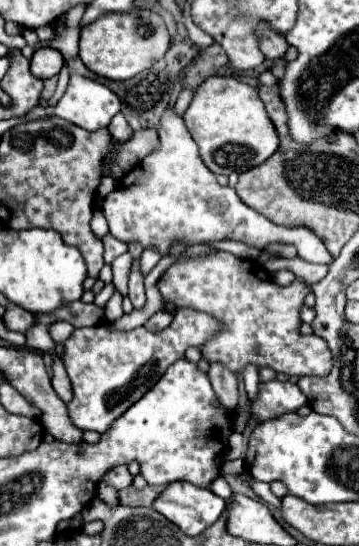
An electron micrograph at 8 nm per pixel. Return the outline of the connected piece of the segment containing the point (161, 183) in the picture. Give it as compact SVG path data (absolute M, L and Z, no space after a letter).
M170 104L170 108L162 114L162 120L158 124L158 134L160 134L160 150L144 158L132 172L128 172L118 182L116 190L110 192L102 202L102 214L108 220L112 236L124 242L140 242L144 248L152 246L162 256L168 254L170 244L176 240L188 242L188 244L202 244L202 242L230 238L230 240L242 240L256 248L264 248L270 242L286 242L286 244L294 244L298 250L298 258L306 262L318 262L318 264L334 262L334 258L330 256L330 252L326 252L326 246L322 244L322 240L318 240L318 236L314 236L314 232L306 228L282 228L278 224L272 224L268 218L264 218L256 210L242 204L242 200L230 186L220 186L216 182L216 174L212 174L204 166L198 154L198 146L194 144L188 128L184 126L182 116L174 112L174 104Z

